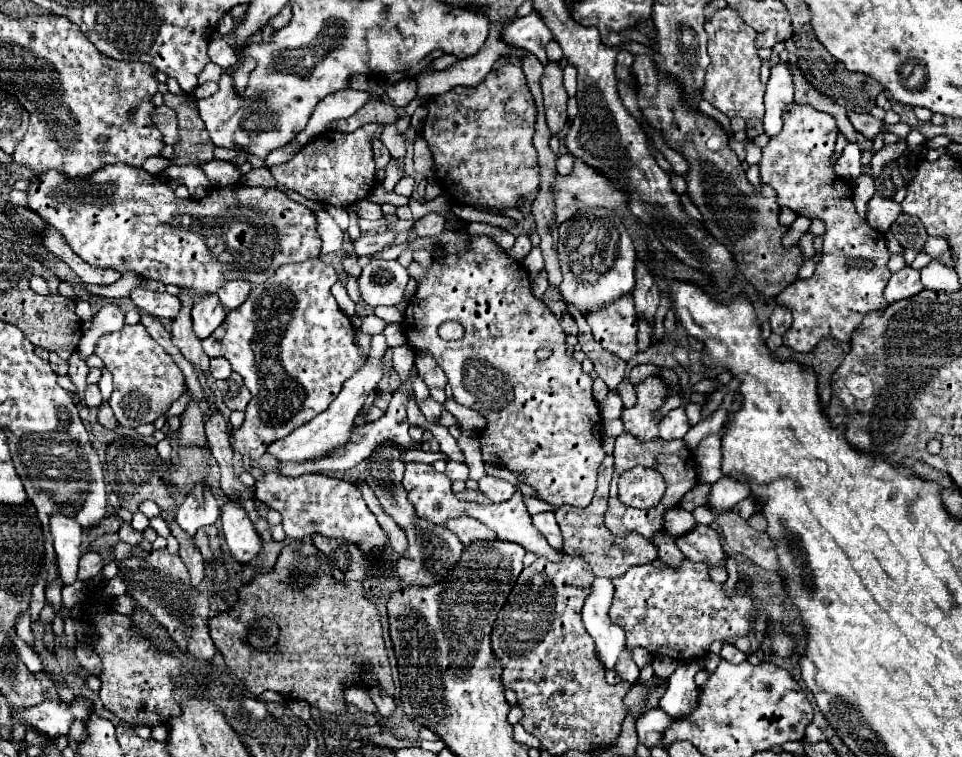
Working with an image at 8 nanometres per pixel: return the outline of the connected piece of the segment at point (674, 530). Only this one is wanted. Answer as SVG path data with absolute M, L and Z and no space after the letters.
M675 508L675 510L665 510L663 524L665 524L665 530L677 538L695 526L695 518L691 512L683 508Z

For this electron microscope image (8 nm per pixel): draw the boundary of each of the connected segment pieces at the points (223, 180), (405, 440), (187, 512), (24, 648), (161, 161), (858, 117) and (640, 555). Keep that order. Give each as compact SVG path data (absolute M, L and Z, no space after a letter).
M215 160L213 162L205 162L205 166L199 166L205 176L209 178L209 182L213 186L231 186L231 184L239 184L243 178L243 172L239 170L237 164L227 162L227 160Z
M413 364L411 368L411 374L405 382L401 382L401 386L393 392L393 398L389 402L389 408L385 412L385 416L377 422L369 422L367 426L363 428L355 428L353 434L351 434L351 442L347 444L345 450L339 450L335 452L331 458L325 458L325 460L319 460L319 462L309 462L309 464L281 464L281 474L283 476L301 476L301 474L309 474L309 472L335 472L335 470L347 470L347 468L353 468L355 464L359 464L361 460L369 458L369 454L373 454L373 450L377 450L377 446L385 446L385 444L393 444L397 448L403 448L403 450L421 450L421 444L411 440L409 436L409 426L403 424L407 422L407 416L405 416L405 408L409 404L409 400L413 398L413 382L417 378L417 366Z
M203 482L201 488L203 488L201 500L199 500L197 496L193 496L193 492L187 494L185 500L183 500L183 504L181 504L179 510L177 510L177 516L175 516L177 524L179 524L189 536L193 536L201 526L215 524L215 520L217 520L219 514L221 514L219 502L217 502L211 486Z
M11 630L9 632L9 638L11 638L11 642L17 646L17 653L19 654L22 662L27 666L28 670L36 674L42 671L42 661L39 655L25 642L21 641L21 639L17 636L15 630Z
M155 156L155 158L149 158L147 164L143 166L147 172L151 174L161 174L163 170L167 170L167 166L171 166L169 158L163 158L163 156Z
M849 112L849 120L851 120L851 124L853 124L855 128L859 128L859 132L861 132L865 138L869 138L869 140L871 140L873 136L877 136L879 130L881 130L881 126L883 126L883 122L877 120L877 118L873 118L871 114Z
M607 454L605 460L599 466L599 482L597 482L597 492L591 500L589 506L585 508L573 508L573 506L559 506L555 510L557 524L563 534L563 550L567 554L581 554L587 558L591 570L595 576L621 576L627 572L631 566L647 564L657 558L657 548L641 538L641 534L627 534L625 538L617 538L617 534L609 534L605 526L605 510L607 510L607 496L609 496L609 484L613 478L613 454Z

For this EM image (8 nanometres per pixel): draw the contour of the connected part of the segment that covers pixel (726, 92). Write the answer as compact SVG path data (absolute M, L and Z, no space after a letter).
M731 8L717 10L705 22L705 32L709 34L711 66L707 68L707 74L705 74L703 98L729 118L739 116L743 120L751 120L751 118L761 120L765 114L765 108L763 108L765 86L761 84L761 78L759 78L761 58L759 58L759 48L755 44L757 32L745 26L745 22L741 22L741 16Z

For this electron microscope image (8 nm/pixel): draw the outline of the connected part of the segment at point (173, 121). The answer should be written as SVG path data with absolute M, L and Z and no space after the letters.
M159 106L153 112L153 122L157 124L157 128L163 132L165 136L165 144L175 146L177 144L177 134L179 134L179 126L177 126L177 116L173 114L173 110L169 110L167 106Z

